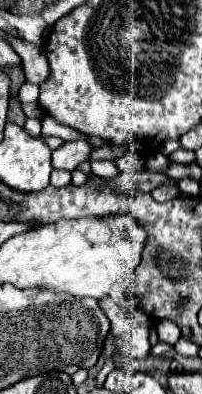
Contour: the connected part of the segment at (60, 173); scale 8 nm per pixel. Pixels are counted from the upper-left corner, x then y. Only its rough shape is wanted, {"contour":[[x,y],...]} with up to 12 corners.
{"contour":[[54,170],[50,184],[68,186],[72,172]]}

